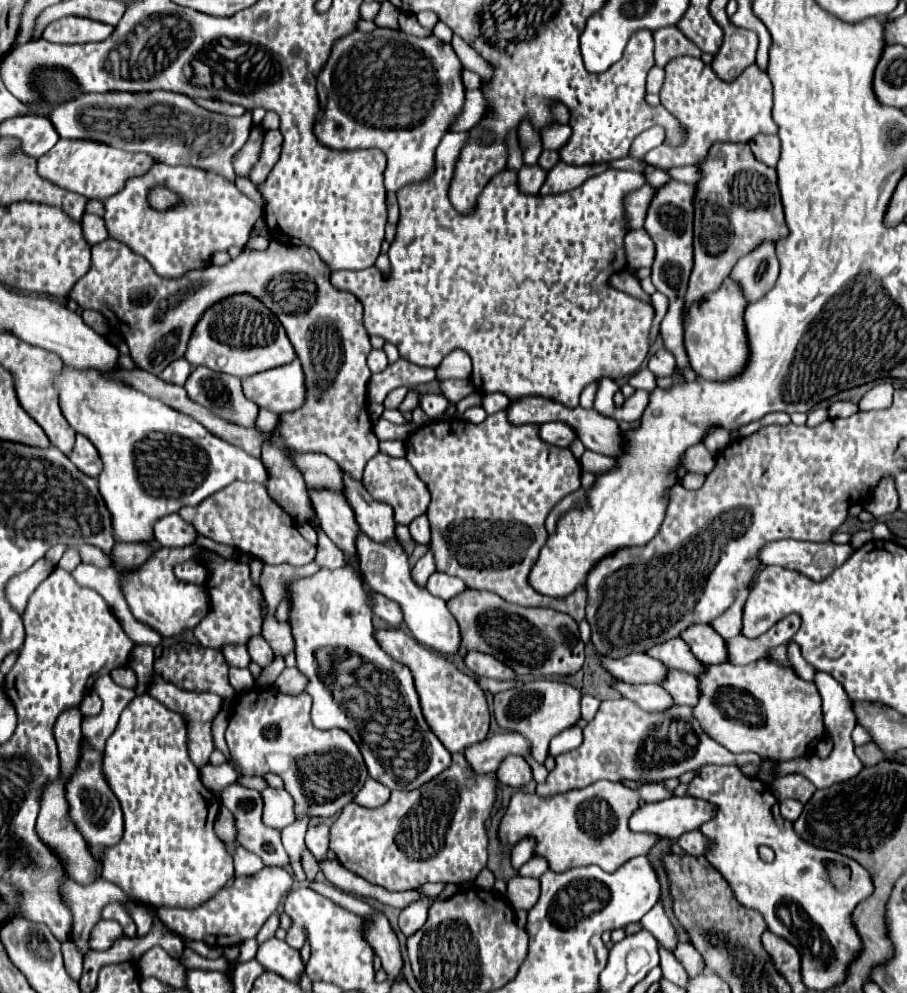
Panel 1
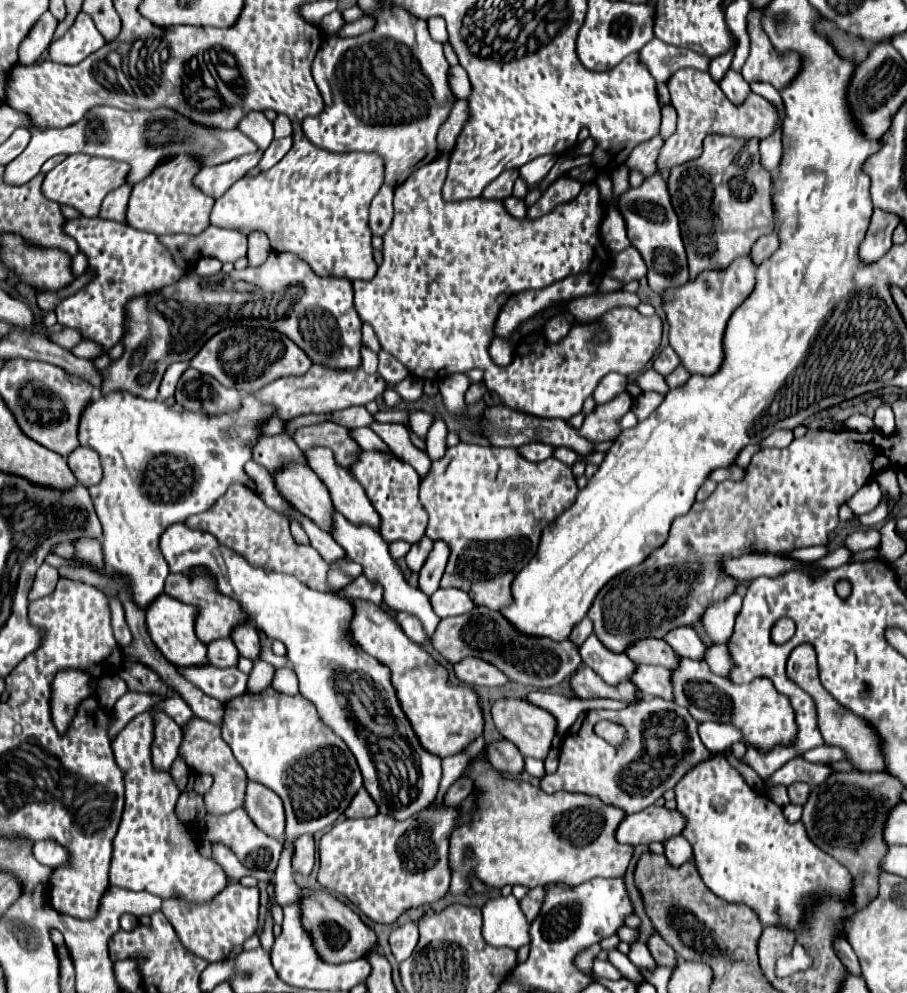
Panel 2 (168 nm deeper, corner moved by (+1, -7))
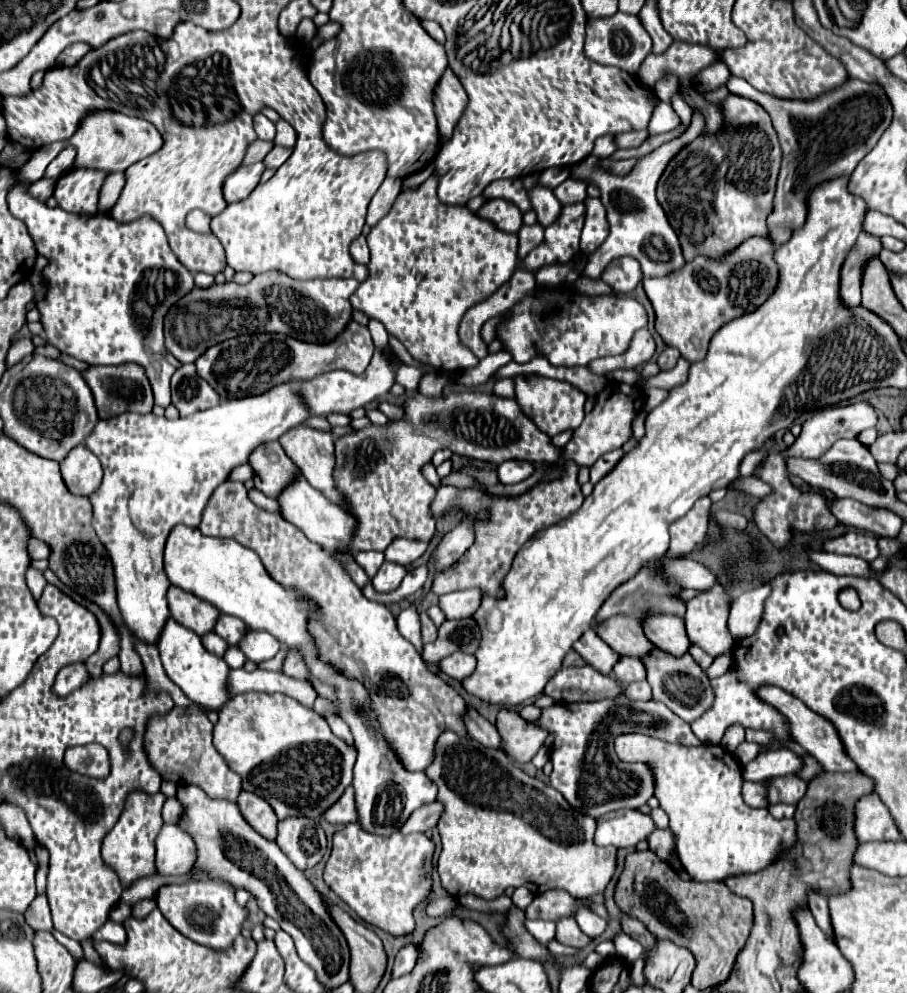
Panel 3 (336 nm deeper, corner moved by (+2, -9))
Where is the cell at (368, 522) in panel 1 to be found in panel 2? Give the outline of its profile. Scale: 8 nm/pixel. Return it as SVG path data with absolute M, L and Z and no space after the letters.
M311 448L311 452L303 452L303 454L307 456L307 466L311 466L311 470L319 476L319 480L329 490L333 508L337 512L341 512L343 516L347 516L347 520L351 520L353 524L369 524L371 528L379 528L379 514L371 506L371 502L369 502L363 486L355 480L355 476L349 470L343 470L335 462L335 454L329 448Z

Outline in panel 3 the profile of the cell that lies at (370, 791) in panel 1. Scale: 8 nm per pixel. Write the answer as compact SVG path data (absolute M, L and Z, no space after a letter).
M350 786L346 794L326 812L326 820L332 824L348 824L348 822L358 822L358 808L356 808L356 798L354 798L354 788Z

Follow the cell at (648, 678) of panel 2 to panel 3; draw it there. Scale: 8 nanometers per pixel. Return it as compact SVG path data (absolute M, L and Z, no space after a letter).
M620 658L618 666L614 666L614 676L622 682L622 684L630 684L630 682L642 682L646 680L646 668L642 664L642 660L638 658Z

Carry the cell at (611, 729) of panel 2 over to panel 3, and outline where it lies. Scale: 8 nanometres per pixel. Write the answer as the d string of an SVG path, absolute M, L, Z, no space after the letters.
M620 734L614 738L614 750L624 762L650 762L654 766L656 776L656 798L660 800L662 810L670 818L670 830L676 836L676 850L684 870L696 882L724 882L726 878L740 874L754 874L768 864L778 862L784 854L788 854L798 842L796 822L794 820L776 820L766 808L750 808L742 802L740 782L742 766L738 760L728 754L722 746L668 746L666 742L658 742L650 736L642 734Z

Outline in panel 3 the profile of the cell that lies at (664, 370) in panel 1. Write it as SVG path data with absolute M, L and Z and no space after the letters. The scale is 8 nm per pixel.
M666 348L666 350L658 356L658 366L660 366L660 370L672 370L672 368L676 366L678 358L680 358L680 352L678 352L676 348Z

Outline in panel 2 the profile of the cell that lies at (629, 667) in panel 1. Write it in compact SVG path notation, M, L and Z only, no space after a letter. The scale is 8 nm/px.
M591 634L583 646L579 648L583 664L593 668L607 684L619 684L621 680L629 680L635 672L635 664L625 654L615 654L607 650L595 634Z

